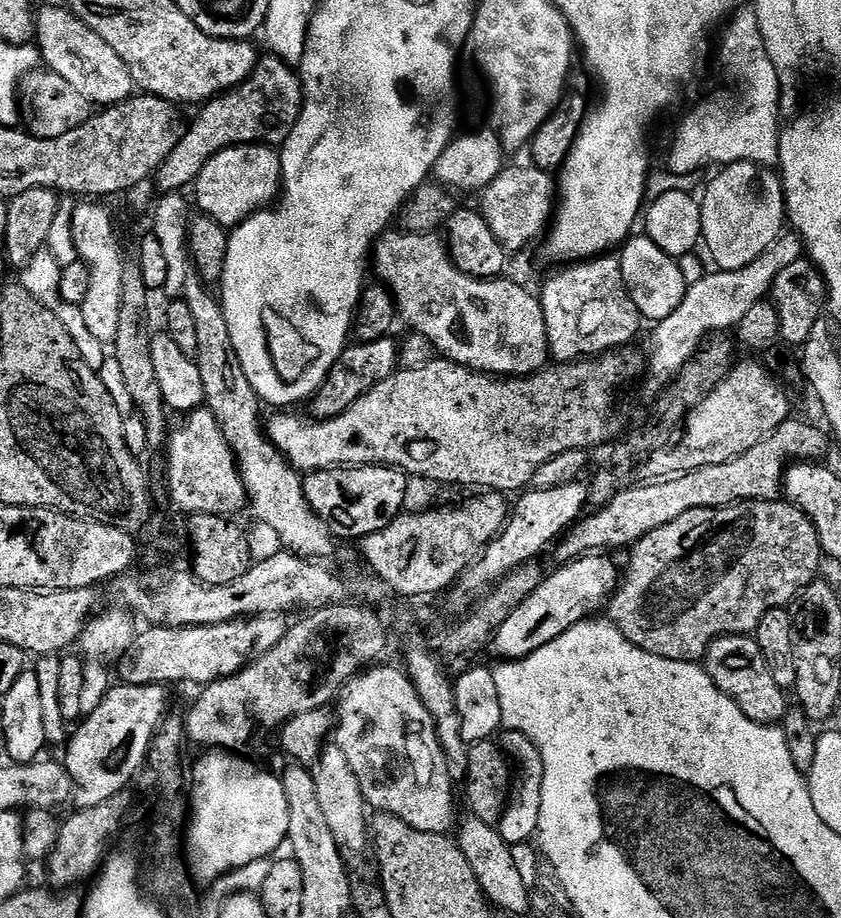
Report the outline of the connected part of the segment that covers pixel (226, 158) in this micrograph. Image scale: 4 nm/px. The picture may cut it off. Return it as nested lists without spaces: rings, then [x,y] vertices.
[[[243,144],[222,150],[202,166],[194,191],[196,204],[200,207],[197,209],[231,230],[255,212],[269,207],[281,195],[279,151],[267,144]]]

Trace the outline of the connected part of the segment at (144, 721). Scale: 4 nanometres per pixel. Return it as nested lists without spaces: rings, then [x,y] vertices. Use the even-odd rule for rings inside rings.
[[[117,683],[109,688],[98,708],[79,721],[80,729],[73,734],[72,741],[69,742],[68,749],[65,750],[64,757],[62,757],[63,766],[68,771],[69,778],[72,779],[74,803],[76,802],[77,809],[100,806],[106,800],[119,797],[120,791],[131,780],[133,782],[137,773],[145,767],[152,737],[156,735],[158,727],[166,716],[164,710],[168,706],[168,692],[167,687],[159,684],[130,686]]]

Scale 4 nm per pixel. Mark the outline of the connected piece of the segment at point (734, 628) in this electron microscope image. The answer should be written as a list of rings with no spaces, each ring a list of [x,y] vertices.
[[[777,498],[775,500],[741,500],[739,504],[731,504],[725,508],[691,508],[686,510],[686,514],[682,514],[680,518],[674,518],[674,522],[658,526],[658,530],[650,530],[650,534],[646,534],[632,545],[627,556],[628,565],[625,568],[623,565],[616,591],[612,593],[606,604],[607,619],[635,648],[646,650],[658,658],[696,662],[703,657],[709,644],[717,636],[743,636],[755,633],[759,620],[768,611],[791,605],[803,593],[800,591],[815,578],[816,571],[820,568],[820,560],[822,561],[822,549],[816,528],[804,512],[795,504]]]

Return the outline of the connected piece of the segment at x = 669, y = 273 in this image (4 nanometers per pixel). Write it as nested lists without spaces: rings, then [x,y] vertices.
[[[636,235],[625,240],[619,249],[620,276],[624,280],[624,289],[628,291],[632,305],[641,317],[645,321],[659,322],[670,318],[670,314],[678,310],[682,298],[688,293],[689,285],[684,284],[684,272],[676,265],[679,263],[673,257],[658,250],[658,246],[654,246],[654,242],[650,242],[647,236]]]

